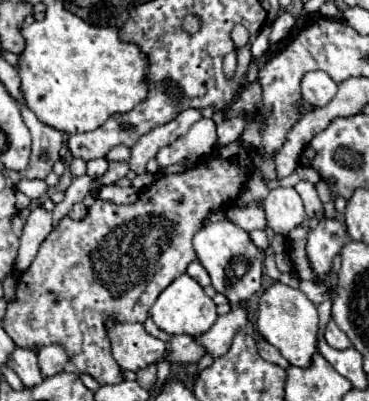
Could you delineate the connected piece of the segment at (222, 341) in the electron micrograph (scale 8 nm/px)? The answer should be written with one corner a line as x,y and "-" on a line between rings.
237,305
237,307
231,309
231,313
219,317
207,333
197,337
197,341
205,349
207,355
217,359
217,357
221,357
221,355
225,355
229,351
233,335
239,329
243,329
245,323
247,323
247,311

